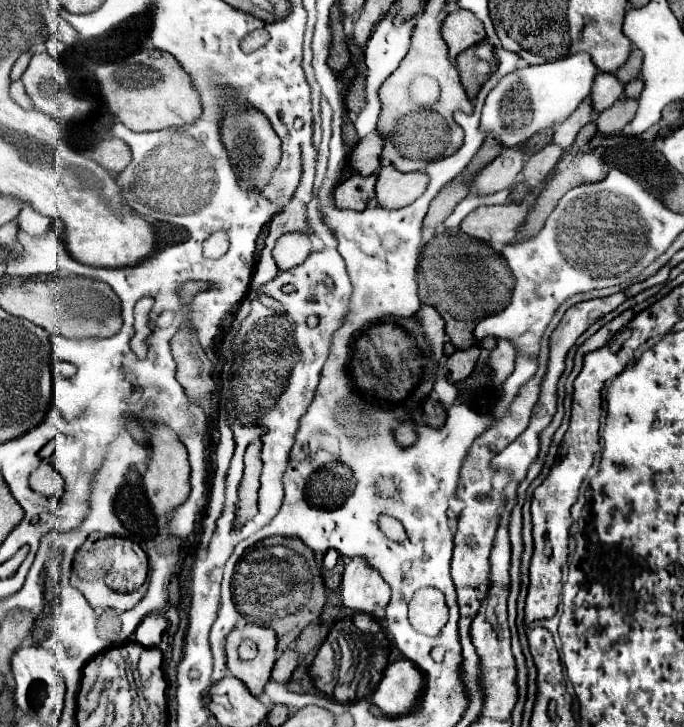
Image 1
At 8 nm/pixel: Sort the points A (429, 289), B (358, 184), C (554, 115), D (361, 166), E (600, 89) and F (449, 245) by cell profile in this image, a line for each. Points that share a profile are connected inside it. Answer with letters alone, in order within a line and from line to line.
A F
B
C
D
E

